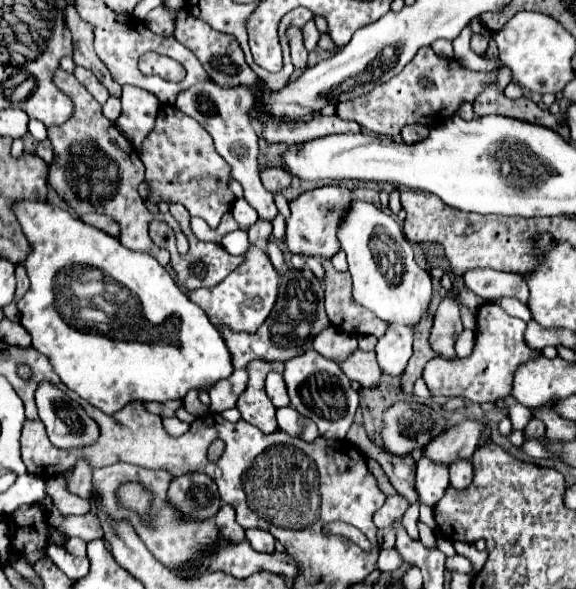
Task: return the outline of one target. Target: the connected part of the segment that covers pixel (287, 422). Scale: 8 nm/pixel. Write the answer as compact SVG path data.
M291 406L277 410L277 422L279 422L279 430L287 432L289 436L297 436L297 438L301 438L305 442L313 442L315 438L319 438L317 424L313 424L313 420L301 416Z

